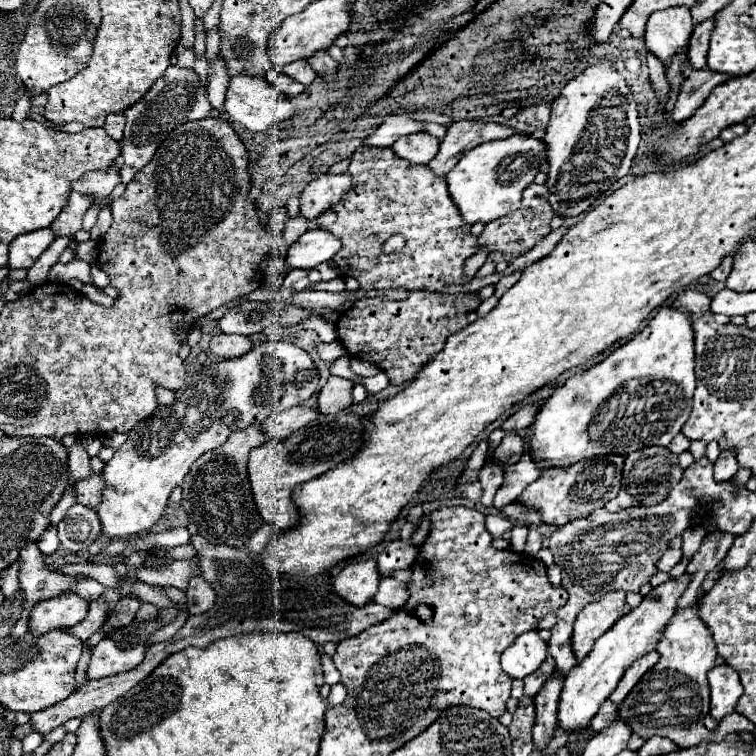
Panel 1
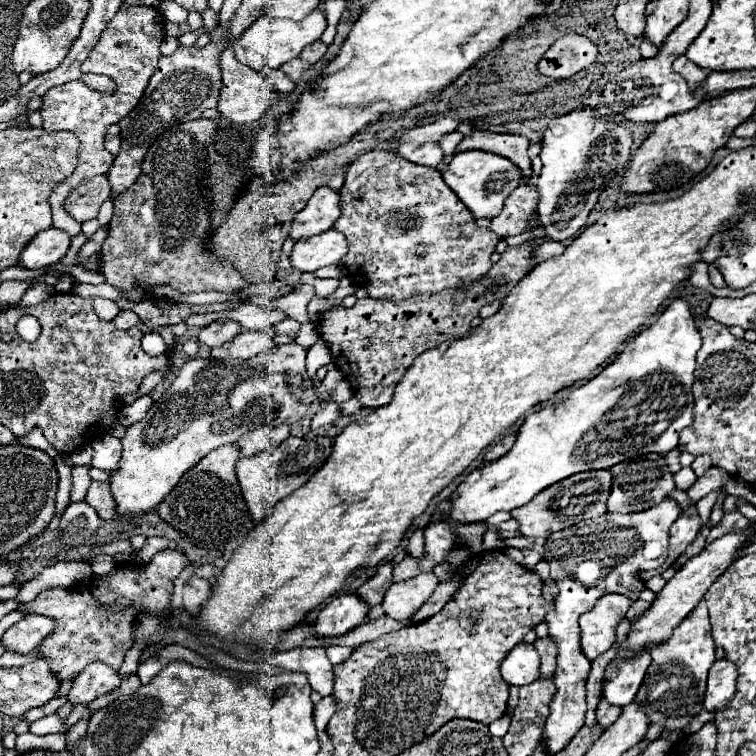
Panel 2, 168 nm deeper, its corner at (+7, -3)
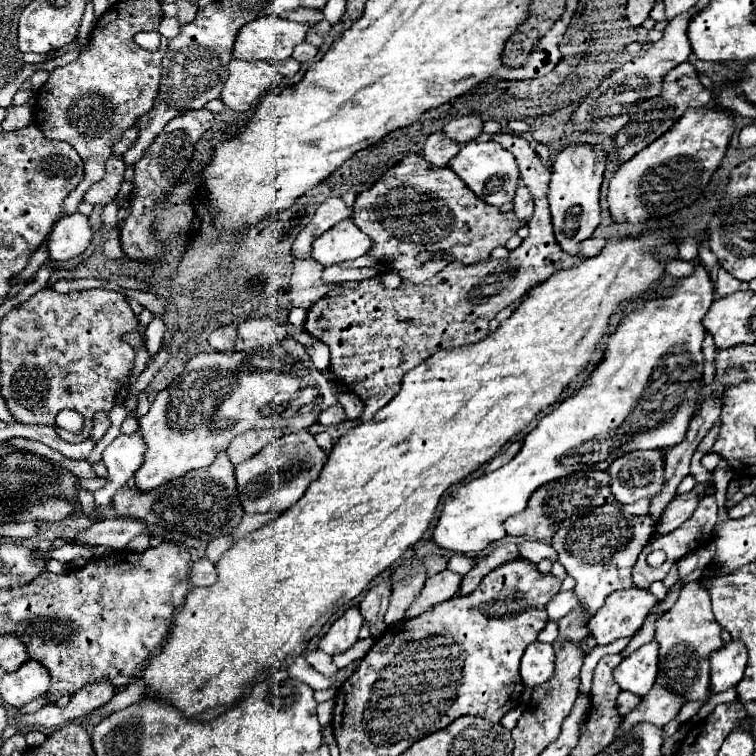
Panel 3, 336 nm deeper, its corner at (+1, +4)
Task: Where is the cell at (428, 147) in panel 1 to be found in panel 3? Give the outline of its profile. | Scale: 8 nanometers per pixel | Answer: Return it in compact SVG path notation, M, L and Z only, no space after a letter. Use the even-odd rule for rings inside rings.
M442 131L438 133L432 133L424 147L422 147L422 157L432 163L432 165L438 165L438 167L446 167L448 161L460 151L460 145L456 141L450 141Z

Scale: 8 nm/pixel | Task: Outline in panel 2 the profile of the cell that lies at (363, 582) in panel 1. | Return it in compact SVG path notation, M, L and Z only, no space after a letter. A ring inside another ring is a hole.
M344 594L334 598L326 608L318 612L318 620L314 626L316 638L334 638L350 632L352 628L364 624L368 606L356 594Z

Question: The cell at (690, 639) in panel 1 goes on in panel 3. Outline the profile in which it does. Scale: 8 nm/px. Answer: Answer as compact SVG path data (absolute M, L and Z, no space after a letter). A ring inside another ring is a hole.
M686 583L678 601L656 621L654 641L660 645L656 685L680 695L684 703L704 701L710 689L710 653L722 647L722 627L716 623L708 591L700 583Z

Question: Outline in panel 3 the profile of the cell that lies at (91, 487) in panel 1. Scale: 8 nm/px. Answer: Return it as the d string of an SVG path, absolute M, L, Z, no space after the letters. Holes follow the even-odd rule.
M220 451L214 463L206 469L196 469L162 485L156 493L138 493L128 489L118 489L112 507L118 517L132 517L138 521L162 525L168 531L184 533L202 541L212 541L222 535L230 535L242 521L244 509L238 499L234 465L226 451Z

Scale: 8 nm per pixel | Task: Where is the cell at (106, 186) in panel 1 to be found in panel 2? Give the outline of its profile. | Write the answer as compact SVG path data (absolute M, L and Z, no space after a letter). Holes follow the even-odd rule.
M132 6L132 8L120 8L115 16L110 20L108 28L100 34L98 44L92 48L84 64L80 66L82 72L94 72L94 74L104 74L110 76L116 84L114 94L102 94L98 90L88 88L82 80L74 80L56 88L50 88L42 96L42 128L46 132L72 132L76 134L80 142L80 152L78 152L78 166L76 172L50 196L50 206L52 206L52 220L54 228L66 230L70 236L80 234L80 224L72 220L72 216L64 208L64 200L70 196L72 188L76 188L82 180L96 176L96 174L106 174L114 162L114 156L106 152L104 148L104 136L106 128L112 124L118 124L132 108L140 102L140 96L144 94L148 80L156 68L156 62L160 58L160 44L164 40L164 16L159 10L150 6Z

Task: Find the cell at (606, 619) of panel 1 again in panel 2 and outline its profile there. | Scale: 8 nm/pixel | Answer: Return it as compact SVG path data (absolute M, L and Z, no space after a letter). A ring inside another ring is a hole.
M620 594L602 596L596 606L580 616L582 628L582 652L588 660L594 660L602 652L610 650L616 642L616 626L626 616L632 600Z

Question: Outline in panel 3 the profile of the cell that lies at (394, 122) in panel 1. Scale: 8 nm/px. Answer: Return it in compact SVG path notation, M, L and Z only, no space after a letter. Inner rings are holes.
M466 115L466 117L454 117L452 121L448 121L442 127L442 133L450 139L454 139L456 143L468 143L474 137L478 137L482 133L482 121L478 117Z

